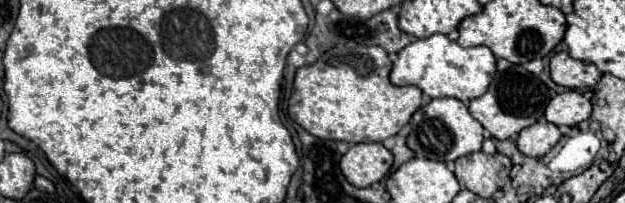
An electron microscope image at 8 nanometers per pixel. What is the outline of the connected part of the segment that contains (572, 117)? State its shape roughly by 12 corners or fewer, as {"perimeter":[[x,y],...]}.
{"perimeter":[[577,90],[557,94],[545,120],[577,126],[591,116],[591,102]]}

